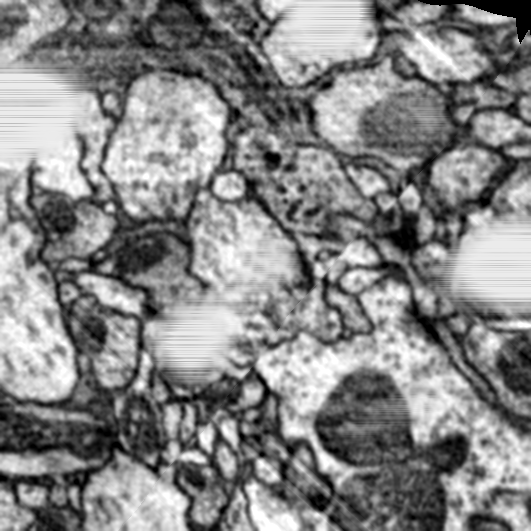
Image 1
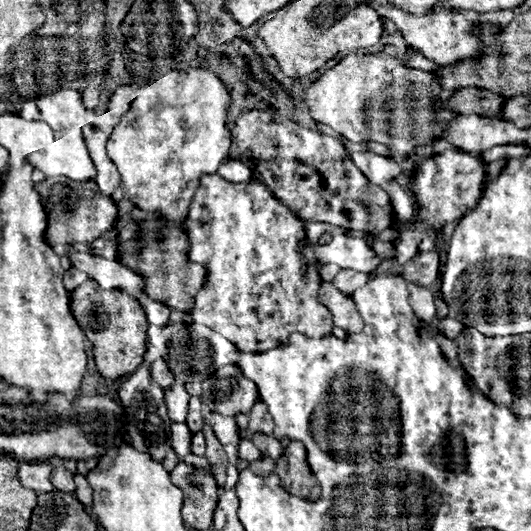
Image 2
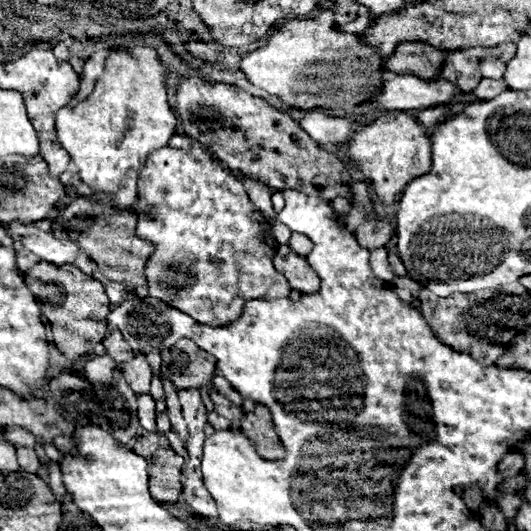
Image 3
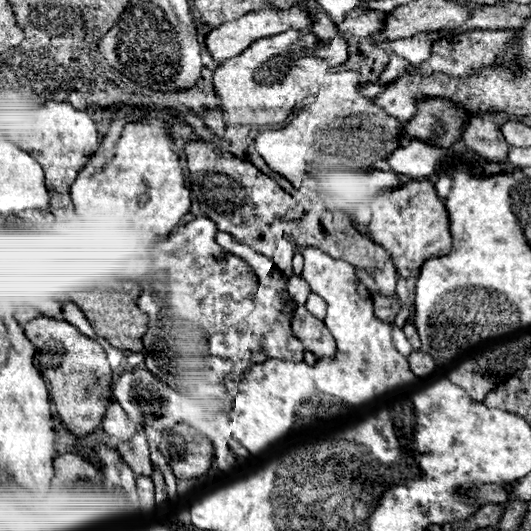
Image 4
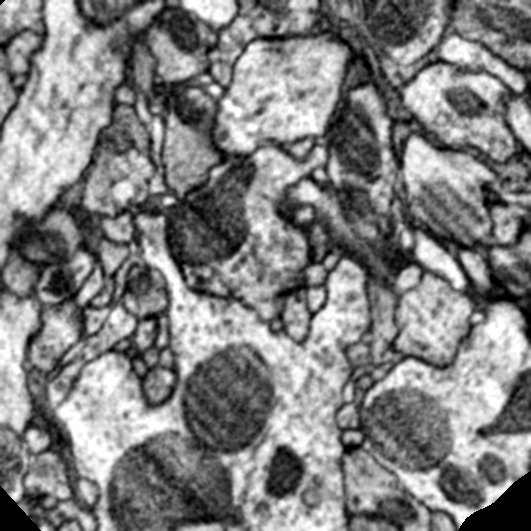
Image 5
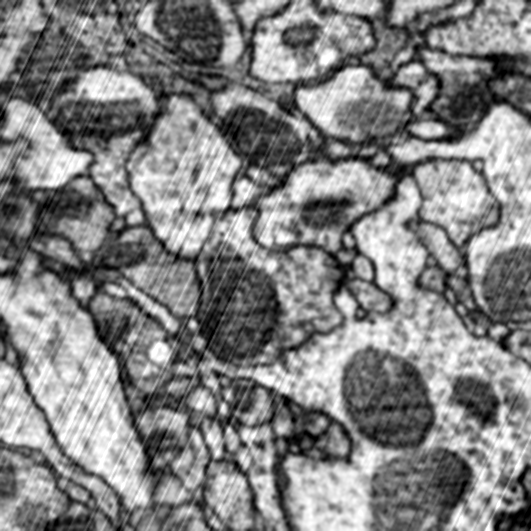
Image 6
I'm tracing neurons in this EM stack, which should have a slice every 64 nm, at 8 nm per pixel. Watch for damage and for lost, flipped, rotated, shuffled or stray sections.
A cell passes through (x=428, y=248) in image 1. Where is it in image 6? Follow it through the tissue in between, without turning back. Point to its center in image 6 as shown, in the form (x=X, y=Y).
(x=434, y=278)

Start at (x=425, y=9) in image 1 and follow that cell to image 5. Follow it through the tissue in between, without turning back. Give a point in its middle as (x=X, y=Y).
(x=529, y=129)

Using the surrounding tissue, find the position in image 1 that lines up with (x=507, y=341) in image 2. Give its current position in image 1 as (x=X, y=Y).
(x=515, y=338)

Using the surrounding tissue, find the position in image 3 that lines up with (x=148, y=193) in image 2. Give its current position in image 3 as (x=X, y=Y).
(x=98, y=168)

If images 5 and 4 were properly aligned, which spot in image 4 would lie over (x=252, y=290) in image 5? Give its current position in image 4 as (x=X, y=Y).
(x=264, y=343)

